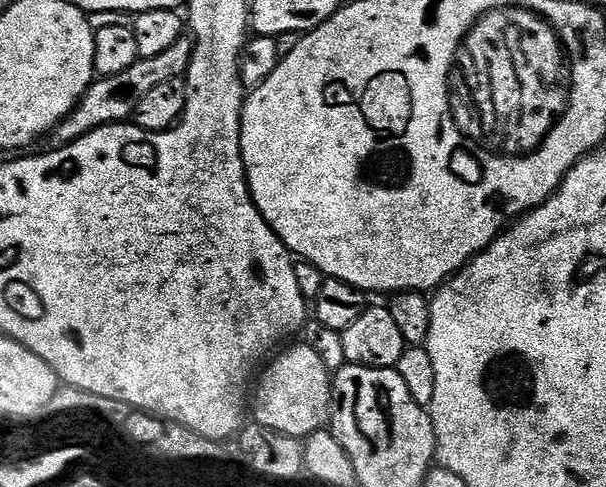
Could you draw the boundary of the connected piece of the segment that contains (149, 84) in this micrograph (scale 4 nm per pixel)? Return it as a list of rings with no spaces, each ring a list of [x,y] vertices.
[[[182,39],[159,55],[141,58],[131,67],[127,67],[127,71],[119,71],[119,75],[97,77],[89,86],[89,90],[82,95],[81,102],[74,107],[72,113],[66,115],[53,130],[52,144],[57,147],[69,145],[72,141],[78,141],[85,133],[104,125],[128,122],[137,109],[137,101],[143,95],[147,95],[147,91],[152,91],[158,83],[167,83],[167,79],[185,77],[188,74],[192,54],[193,41]]]

